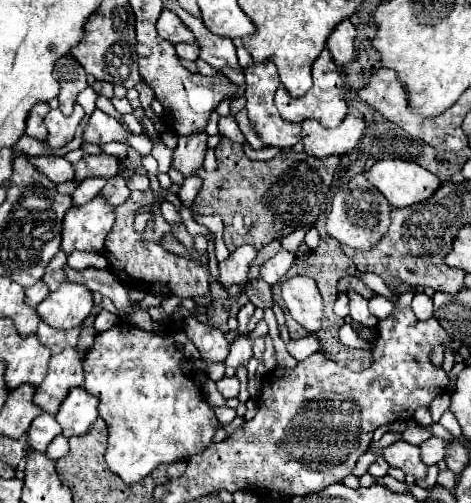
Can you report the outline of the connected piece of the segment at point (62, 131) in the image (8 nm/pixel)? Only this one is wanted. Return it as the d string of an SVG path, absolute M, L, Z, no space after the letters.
M76 103L74 105L74 113L70 117L62 115L60 109L50 109L50 113L46 115L46 127L48 127L48 145L52 145L54 149L64 147L66 143L70 143L74 139L74 133L80 125L80 121L84 119L84 109Z

